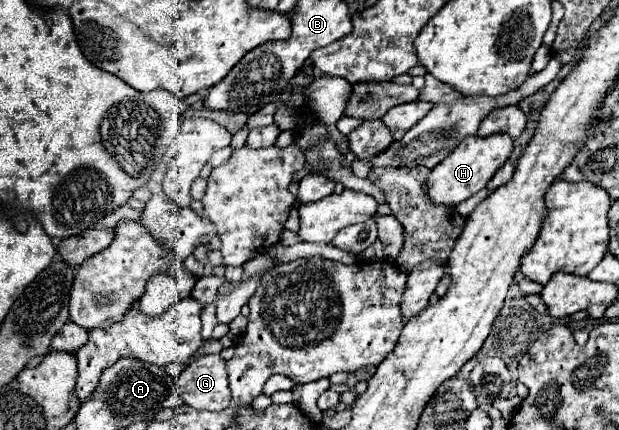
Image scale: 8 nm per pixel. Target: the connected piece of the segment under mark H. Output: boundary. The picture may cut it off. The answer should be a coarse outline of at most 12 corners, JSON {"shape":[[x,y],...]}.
{"shape":[[508,135],[464,139],[428,175],[432,203],[454,207],[508,161]]}

